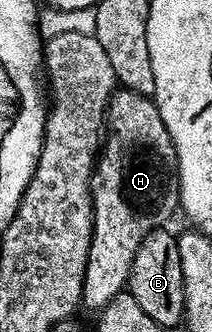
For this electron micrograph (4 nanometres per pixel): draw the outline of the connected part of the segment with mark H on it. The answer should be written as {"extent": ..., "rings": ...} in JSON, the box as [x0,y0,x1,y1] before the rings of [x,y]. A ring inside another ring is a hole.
{"extent":[81,89,181,309],"rings":[[[118,89],[109,99],[105,117],[107,126],[97,162],[93,165],[93,180],[89,183],[89,192],[93,194],[93,240],[81,298],[86,308],[89,306],[94,309],[107,306],[114,297],[126,290],[139,245],[152,231],[168,224],[165,222],[172,217],[173,210],[178,210],[181,202],[175,145],[171,141],[171,133],[167,133],[167,125],[163,125],[156,102],[150,96]]]}

